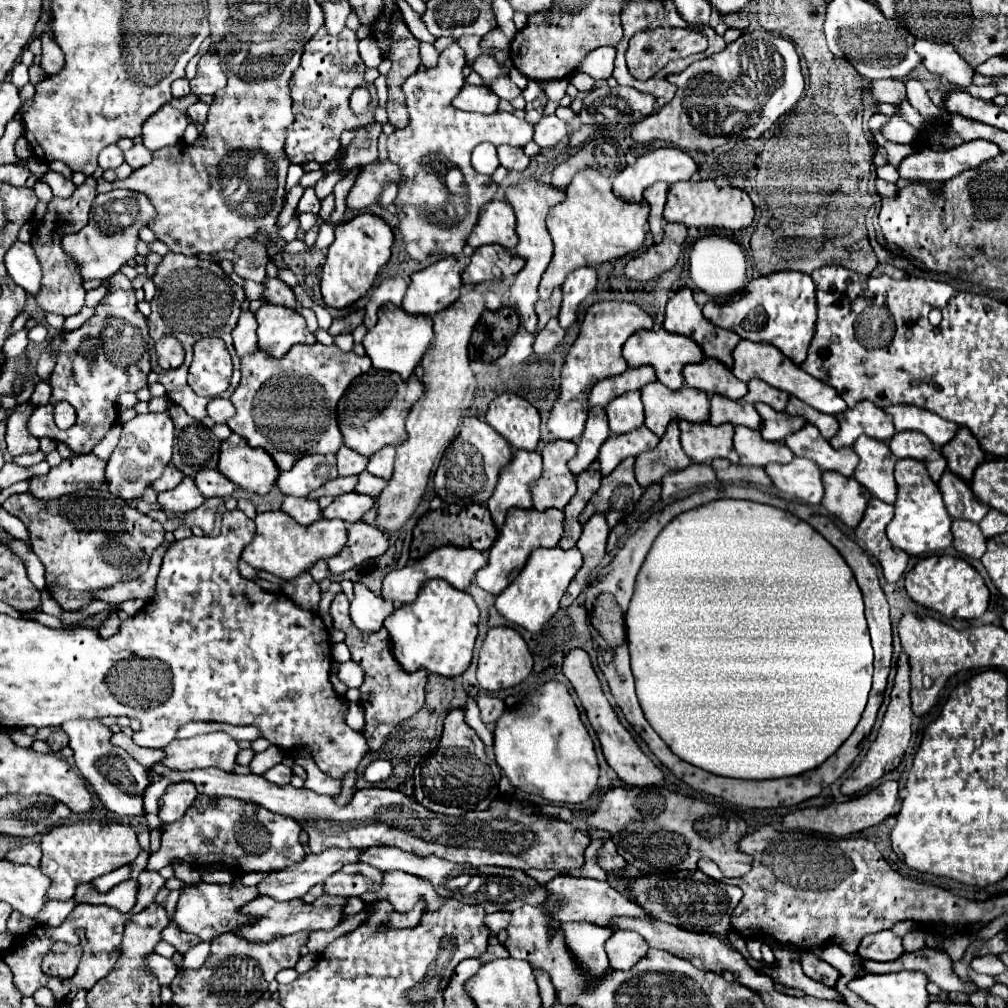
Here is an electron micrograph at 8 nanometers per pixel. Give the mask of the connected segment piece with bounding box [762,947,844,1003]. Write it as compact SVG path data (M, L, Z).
M774 947L774 955L776 955L776 961L778 961L778 967L762 969L762 973L770 975L774 981L780 981L780 983L784 983L788 987L802 989L810 997L828 999L828 1001L840 1001L840 1003L844 1001L842 995L836 989L830 989L830 987L820 985L820 983L812 981L810 977L806 977L804 971L800 969L800 959L792 959L790 961L792 953L796 953L796 951L786 949L786 947Z

